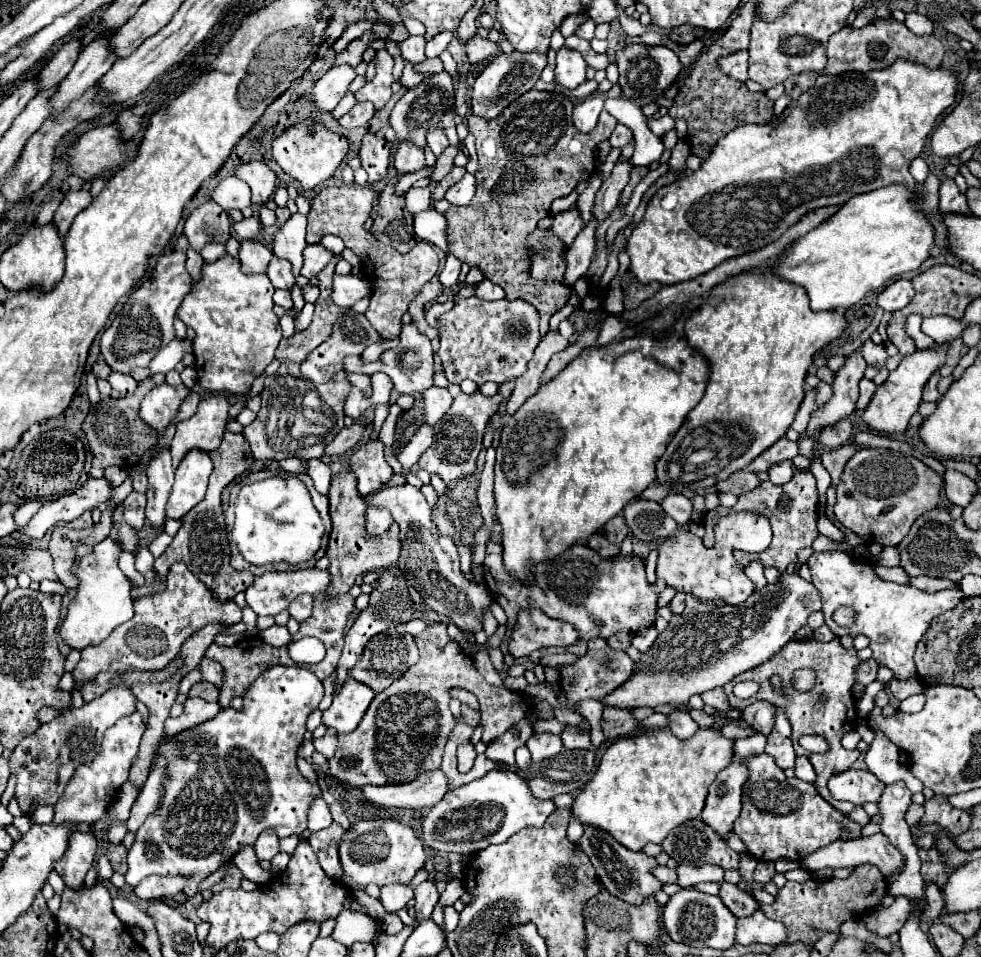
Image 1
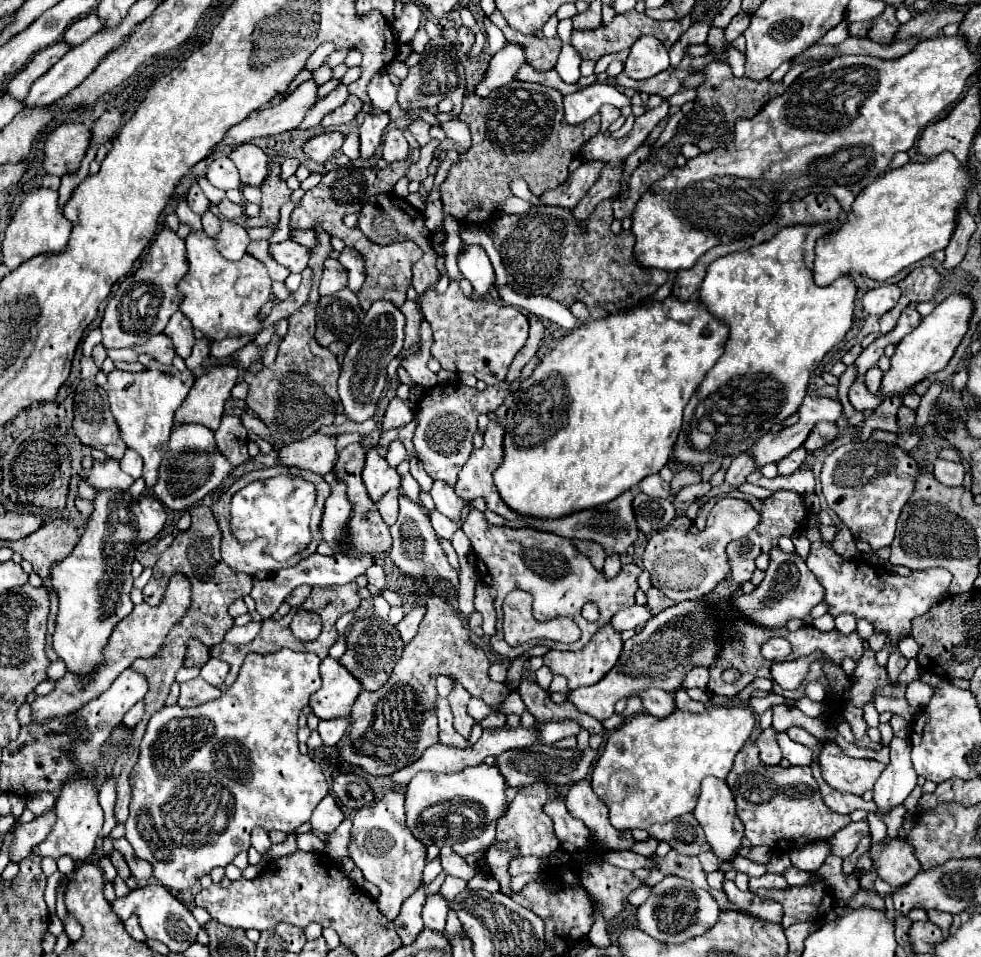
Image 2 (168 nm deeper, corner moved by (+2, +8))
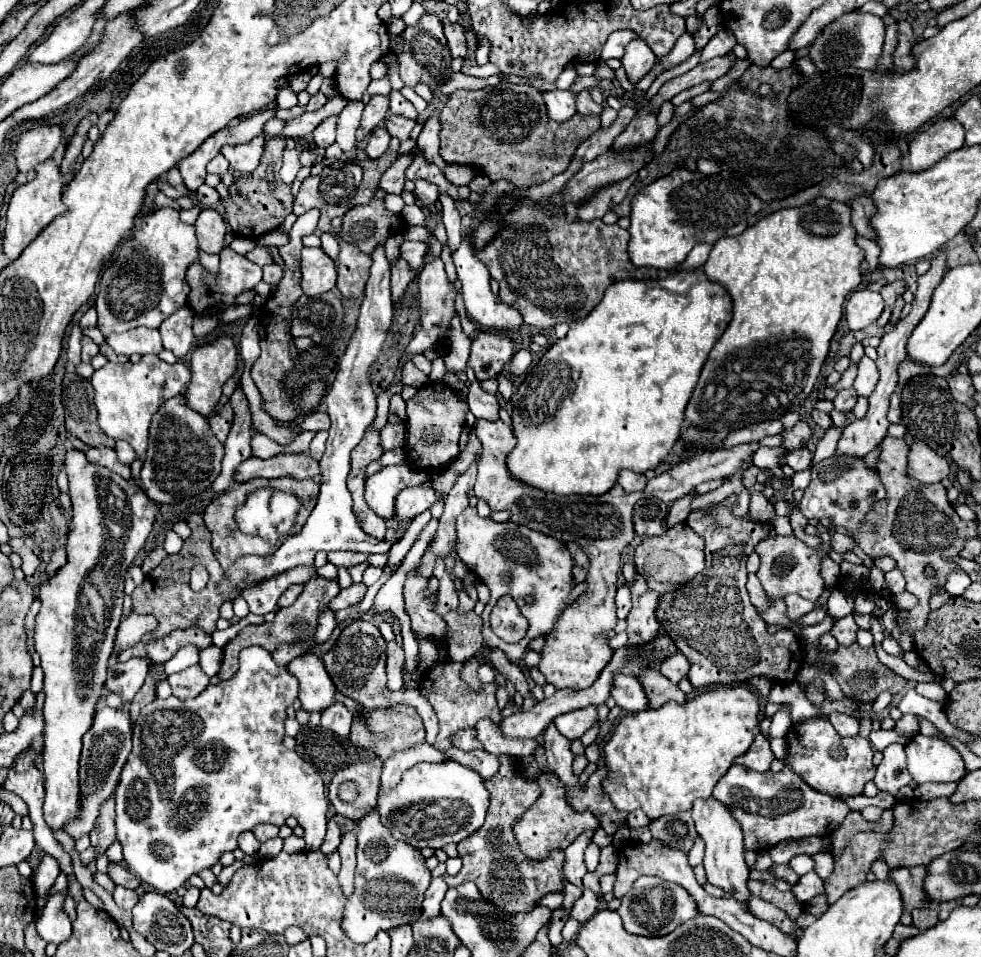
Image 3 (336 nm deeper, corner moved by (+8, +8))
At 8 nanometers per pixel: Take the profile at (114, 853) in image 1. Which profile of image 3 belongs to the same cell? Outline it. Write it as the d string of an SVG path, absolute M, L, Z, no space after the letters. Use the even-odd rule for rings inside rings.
M109 863L109 877L113 879L115 885L127 887L127 889L135 889L135 887L139 887L139 879L137 879L137 875L133 875L129 869L125 869L125 867L119 865L119 863Z

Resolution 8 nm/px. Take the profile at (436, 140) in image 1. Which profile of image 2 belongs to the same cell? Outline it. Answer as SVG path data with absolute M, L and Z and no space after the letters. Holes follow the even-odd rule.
M415 119L413 123L409 123L407 129L413 133L413 137L415 137L415 141L417 141L419 145L425 145L425 143L431 141L431 137L429 137L429 129L431 129L431 125L425 123L425 121Z

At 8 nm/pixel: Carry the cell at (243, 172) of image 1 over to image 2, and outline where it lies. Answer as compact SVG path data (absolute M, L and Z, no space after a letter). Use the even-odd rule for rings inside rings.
M253 143L239 145L237 149L233 149L229 153L229 159L237 165L243 185L259 187L269 173L269 169L267 169L269 157L265 155L265 151L261 147L253 145Z

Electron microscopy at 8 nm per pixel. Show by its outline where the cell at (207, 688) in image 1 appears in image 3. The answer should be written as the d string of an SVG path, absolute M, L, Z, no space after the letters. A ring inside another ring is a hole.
M211 645L211 647L203 649L199 655L201 655L201 659L199 659L201 669L203 669L209 677L217 675L217 671L219 671L219 667L221 667L221 657L223 657L223 655L221 655L221 649L215 647L215 645Z

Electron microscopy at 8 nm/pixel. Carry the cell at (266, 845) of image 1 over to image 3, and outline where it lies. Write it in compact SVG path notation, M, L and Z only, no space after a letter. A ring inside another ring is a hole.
M245 831L241 833L241 839L239 839L239 849L245 853L245 855L257 855L261 843L257 841L257 837L251 833L251 831Z

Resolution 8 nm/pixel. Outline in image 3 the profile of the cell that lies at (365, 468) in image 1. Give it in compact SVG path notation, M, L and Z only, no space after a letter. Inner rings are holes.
M411 465L383 467L379 473L369 475L365 481L365 501L383 519L393 515L393 499L397 491L423 485L429 479L427 471L417 471Z

